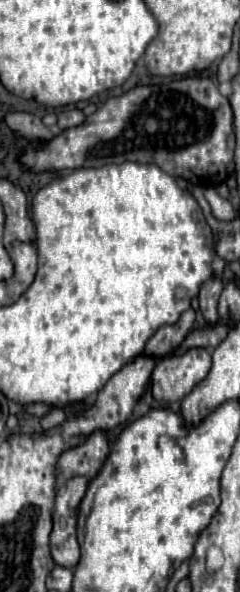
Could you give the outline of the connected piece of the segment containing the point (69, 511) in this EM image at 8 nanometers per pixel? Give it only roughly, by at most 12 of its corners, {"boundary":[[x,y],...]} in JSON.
{"boundary":[[95,431],[57,463],[51,555],[57,565],[79,563],[77,513],[87,483],[109,455]]}

